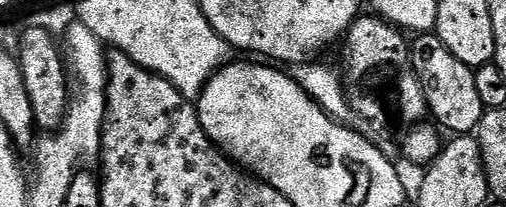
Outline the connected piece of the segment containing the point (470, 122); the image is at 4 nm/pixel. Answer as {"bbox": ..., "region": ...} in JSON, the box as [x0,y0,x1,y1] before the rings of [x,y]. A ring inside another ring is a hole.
{"bbox":[409,33,487,134],"region":[[[422,33],[412,40],[409,45],[409,59],[416,77],[421,81],[428,116],[434,117],[432,120],[442,130],[450,129],[450,134],[472,134],[487,112],[483,103],[479,103],[473,70],[468,65],[459,63],[459,59],[455,59],[455,55],[451,55],[451,51],[447,51],[447,47],[443,47],[443,43],[433,33]]]}

